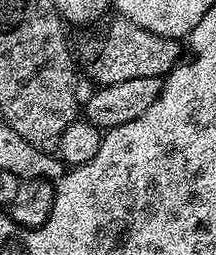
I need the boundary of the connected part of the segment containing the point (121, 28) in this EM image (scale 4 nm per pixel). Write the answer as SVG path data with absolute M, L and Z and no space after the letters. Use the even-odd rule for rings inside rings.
M114 17L99 39L86 39L76 47L77 58L81 66L82 63L86 66L87 77L94 85L104 87L116 85L120 81L132 81L132 77L162 79L169 75L171 69L178 66L178 54L181 51L184 51L184 47L179 40L148 33L148 29L140 29L140 25L121 17Z

